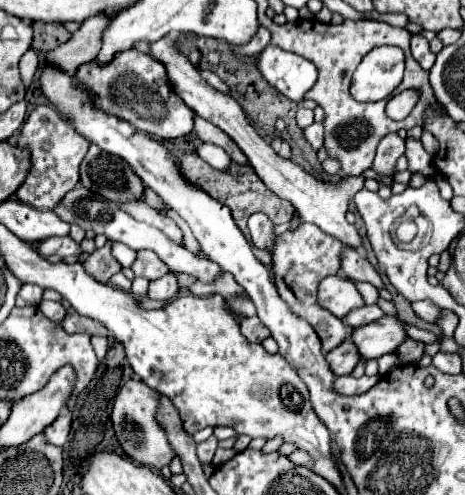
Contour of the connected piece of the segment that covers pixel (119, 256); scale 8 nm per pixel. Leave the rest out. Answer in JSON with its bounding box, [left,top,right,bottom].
[112,243,136,267]

